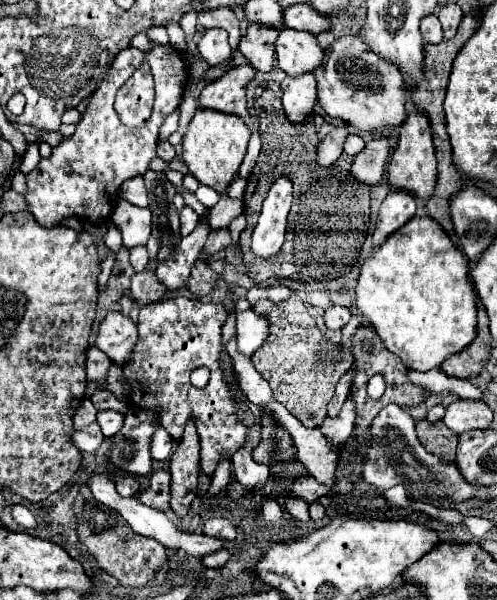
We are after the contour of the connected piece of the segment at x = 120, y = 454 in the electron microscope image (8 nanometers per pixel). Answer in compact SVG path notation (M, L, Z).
M138 410L126 416L122 430L114 436L110 460L114 470L124 470L140 476L152 474L150 436L158 430L158 412Z

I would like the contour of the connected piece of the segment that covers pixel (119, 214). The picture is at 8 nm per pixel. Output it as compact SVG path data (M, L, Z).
M118 200L112 208L110 220L120 226L126 248L144 246L152 236L152 214L148 208L138 208L126 200Z

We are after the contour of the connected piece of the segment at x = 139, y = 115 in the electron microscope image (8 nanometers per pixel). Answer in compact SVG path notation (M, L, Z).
M144 62L138 68L138 74L134 74L130 82L122 86L122 92L118 94L116 112L122 124L130 128L142 128L142 124L150 120L152 104L154 104L154 84L150 66Z

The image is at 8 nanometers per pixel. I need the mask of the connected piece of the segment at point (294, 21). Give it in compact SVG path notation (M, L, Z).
M294 4L282 12L282 20L288 28L294 30L306 30L312 34L320 34L324 30L330 30L330 18L318 14L308 4Z

